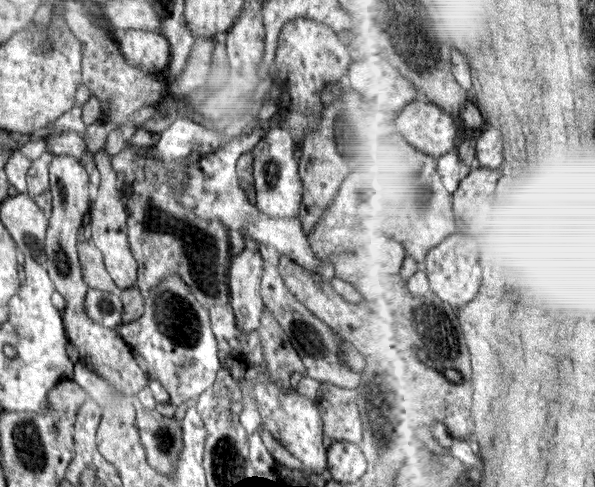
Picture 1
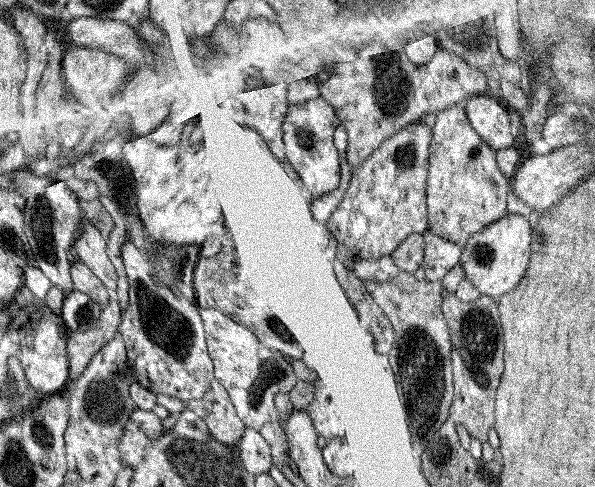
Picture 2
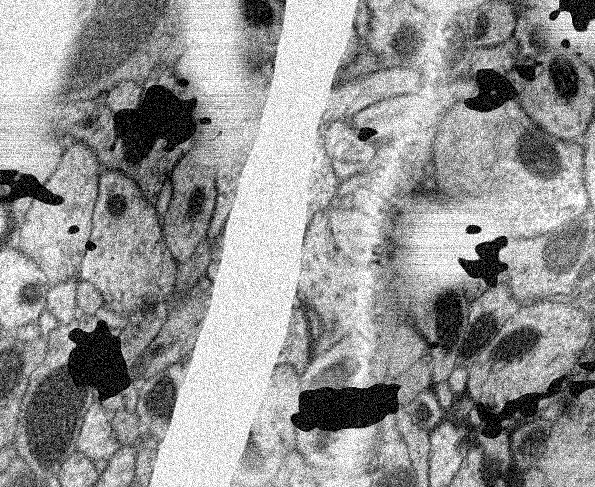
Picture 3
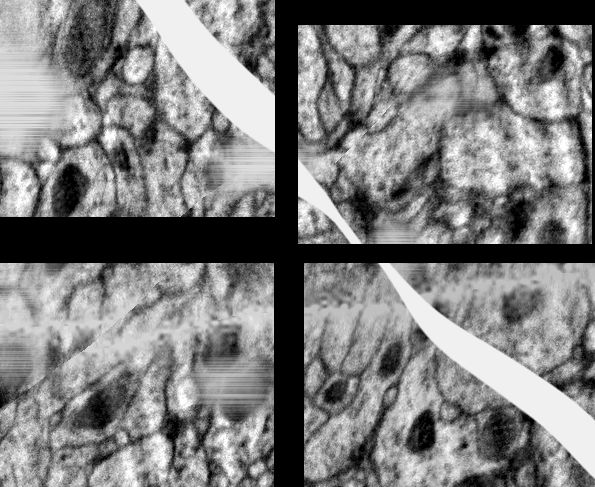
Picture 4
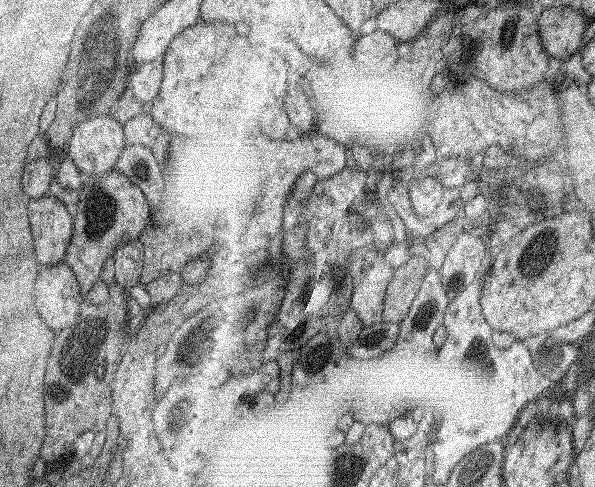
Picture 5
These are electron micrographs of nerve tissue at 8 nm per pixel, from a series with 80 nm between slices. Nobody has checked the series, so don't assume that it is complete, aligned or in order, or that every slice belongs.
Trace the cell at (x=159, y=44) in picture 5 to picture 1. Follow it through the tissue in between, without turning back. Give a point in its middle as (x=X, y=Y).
(x=317, y=5)

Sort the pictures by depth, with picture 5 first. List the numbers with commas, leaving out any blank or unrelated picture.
5, 4, 1, 2, 3

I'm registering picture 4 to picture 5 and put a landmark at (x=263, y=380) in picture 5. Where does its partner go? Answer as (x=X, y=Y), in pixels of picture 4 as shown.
(x=187, y=410)

